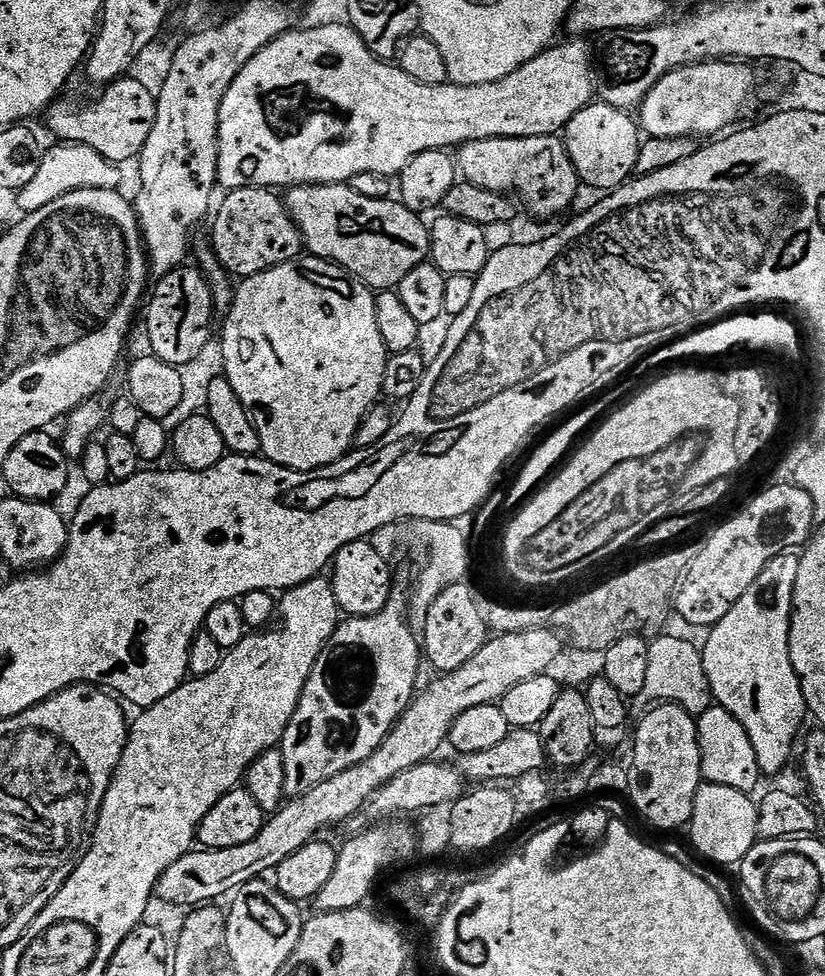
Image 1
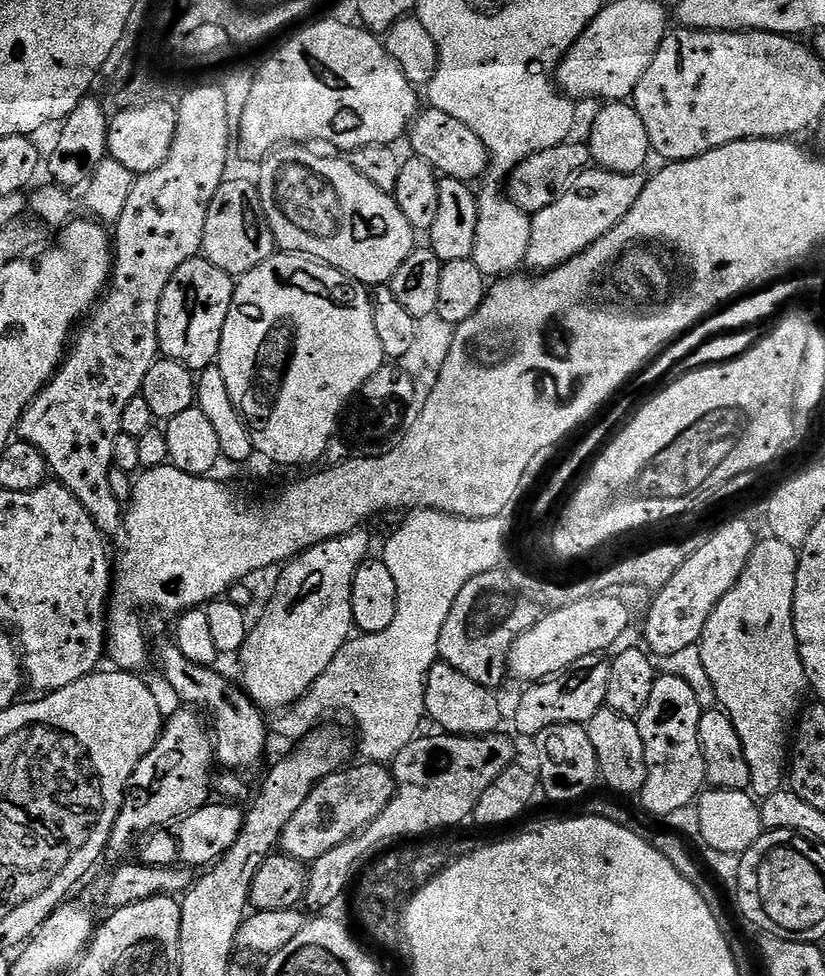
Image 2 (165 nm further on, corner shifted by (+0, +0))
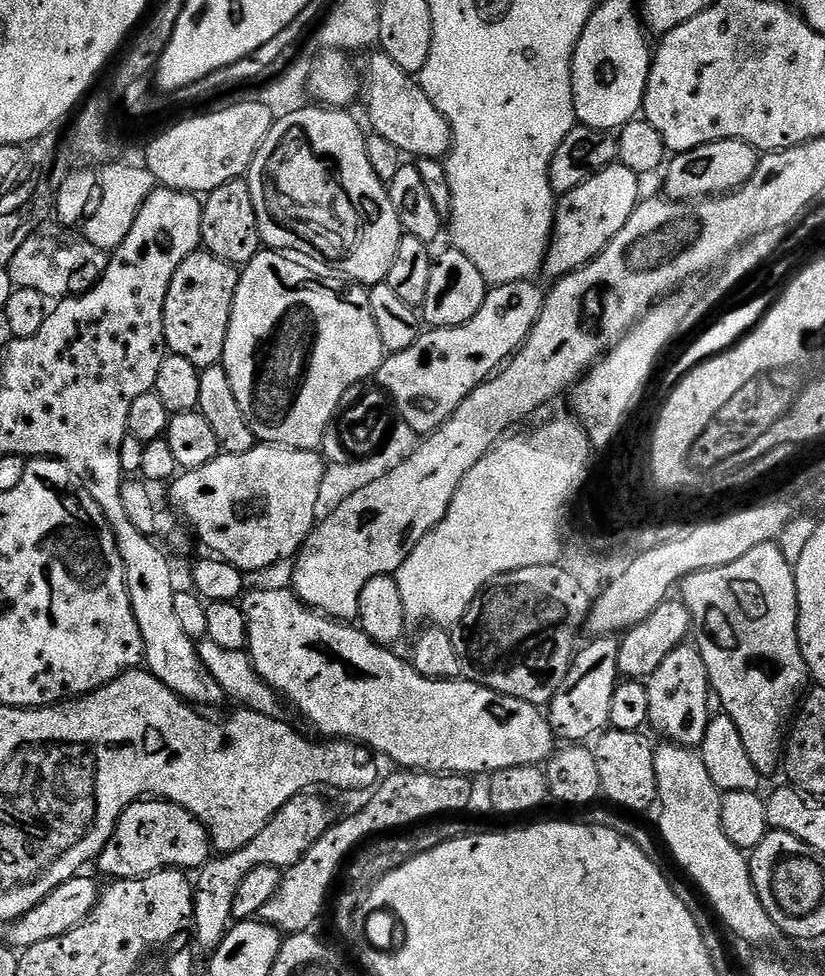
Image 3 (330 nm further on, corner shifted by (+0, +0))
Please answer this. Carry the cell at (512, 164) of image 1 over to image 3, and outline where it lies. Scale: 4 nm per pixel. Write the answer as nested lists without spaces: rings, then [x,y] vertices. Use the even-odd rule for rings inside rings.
[[[373,52],[368,65],[362,68],[362,104],[364,100],[368,107],[371,131],[386,138],[386,142],[394,142],[394,146],[398,146],[405,157],[420,160],[440,160],[447,157],[452,145],[452,131],[444,115],[434,106],[434,102],[430,102],[430,98],[426,98],[419,83],[409,73],[398,70],[398,66],[390,62],[385,52]]]

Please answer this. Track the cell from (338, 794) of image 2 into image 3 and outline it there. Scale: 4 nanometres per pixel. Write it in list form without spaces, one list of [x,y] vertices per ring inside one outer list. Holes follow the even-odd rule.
[[[316,794],[290,798],[290,802],[286,802],[286,806],[282,806],[282,810],[278,810],[278,814],[274,814],[274,818],[270,818],[270,822],[266,822],[263,830],[251,842],[246,842],[246,846],[242,846],[242,850],[217,855],[215,858],[209,859],[208,863],[195,873],[192,893],[192,927],[194,944],[199,951],[201,948],[205,954],[215,952],[222,942],[222,938],[228,933],[232,903],[238,894],[238,886],[242,886],[242,878],[246,874],[250,874],[250,870],[258,870],[258,866],[274,866],[281,870],[294,866],[306,854],[306,850],[310,850],[310,846],[314,846],[314,842],[318,842],[318,838],[322,838],[322,834],[326,834],[326,830],[330,830],[330,826],[336,823],[338,813],[332,809],[331,802],[324,796],[312,795]]]

